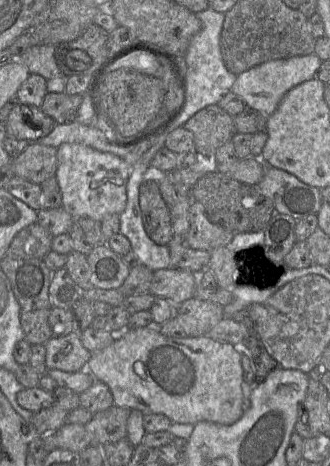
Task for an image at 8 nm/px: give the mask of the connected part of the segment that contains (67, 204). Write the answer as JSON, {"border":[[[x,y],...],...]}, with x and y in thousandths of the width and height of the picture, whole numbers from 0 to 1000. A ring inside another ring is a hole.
{"border":[[[479,288],[403,318],[376,337],[306,326],[236,307],[194,307],[170,318],[173,361],[167,380],[188,416],[188,448],[227,468],[276,468],[306,474],[327,461],[367,459],[385,438],[382,399],[400,352],[455,320],[464,300],[491,292]]]}

